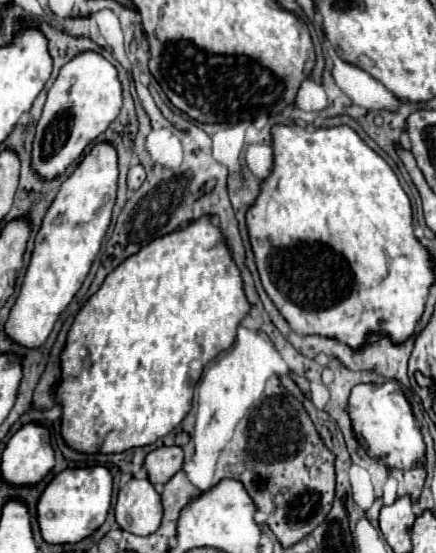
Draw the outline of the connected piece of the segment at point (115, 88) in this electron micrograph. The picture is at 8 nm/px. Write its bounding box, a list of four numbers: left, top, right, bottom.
[32,52,122,182]

